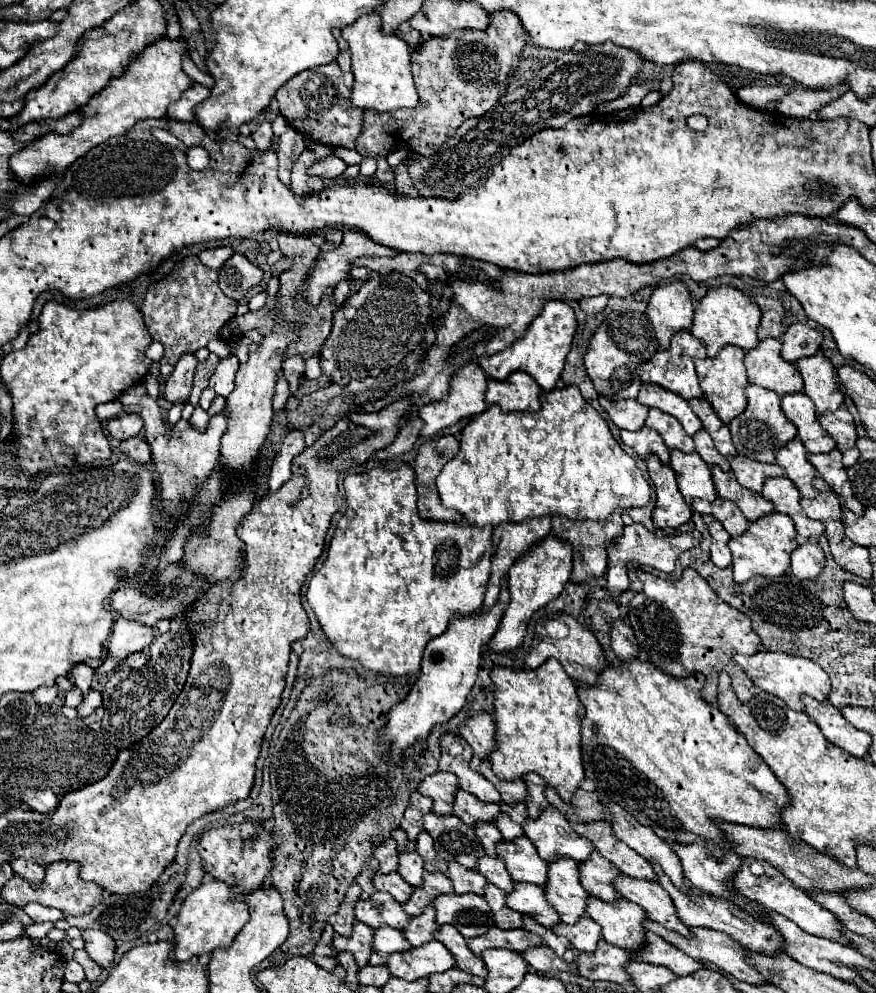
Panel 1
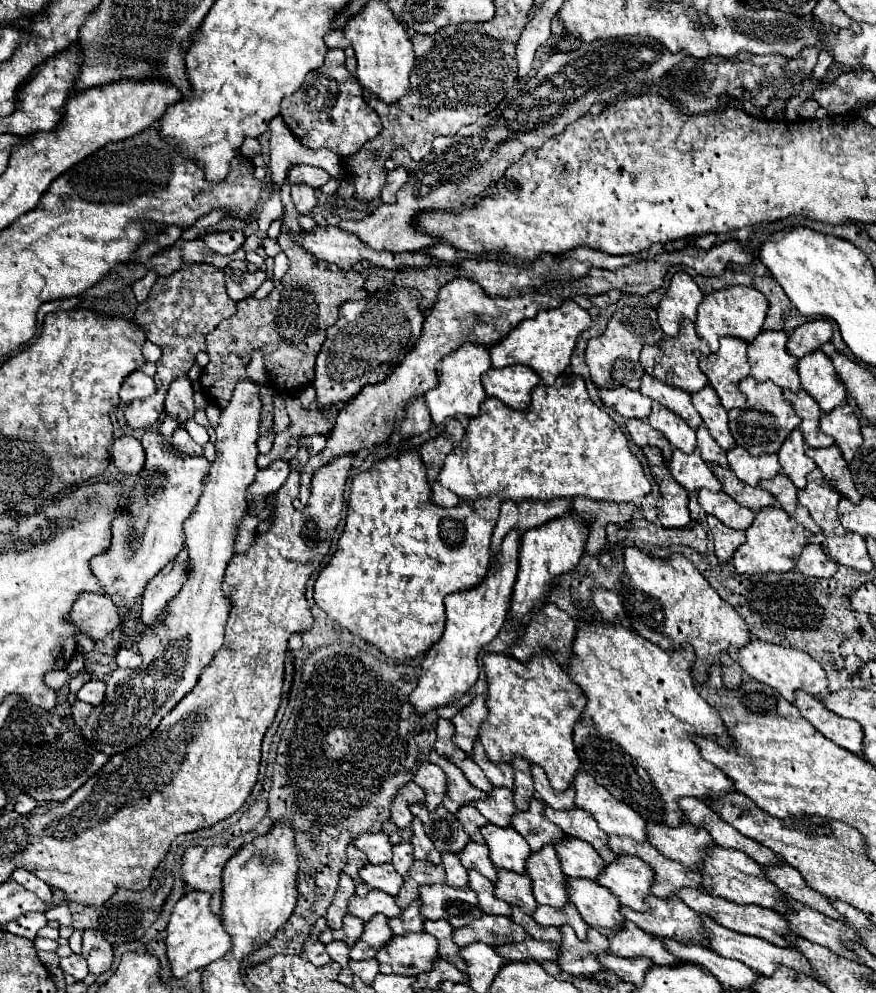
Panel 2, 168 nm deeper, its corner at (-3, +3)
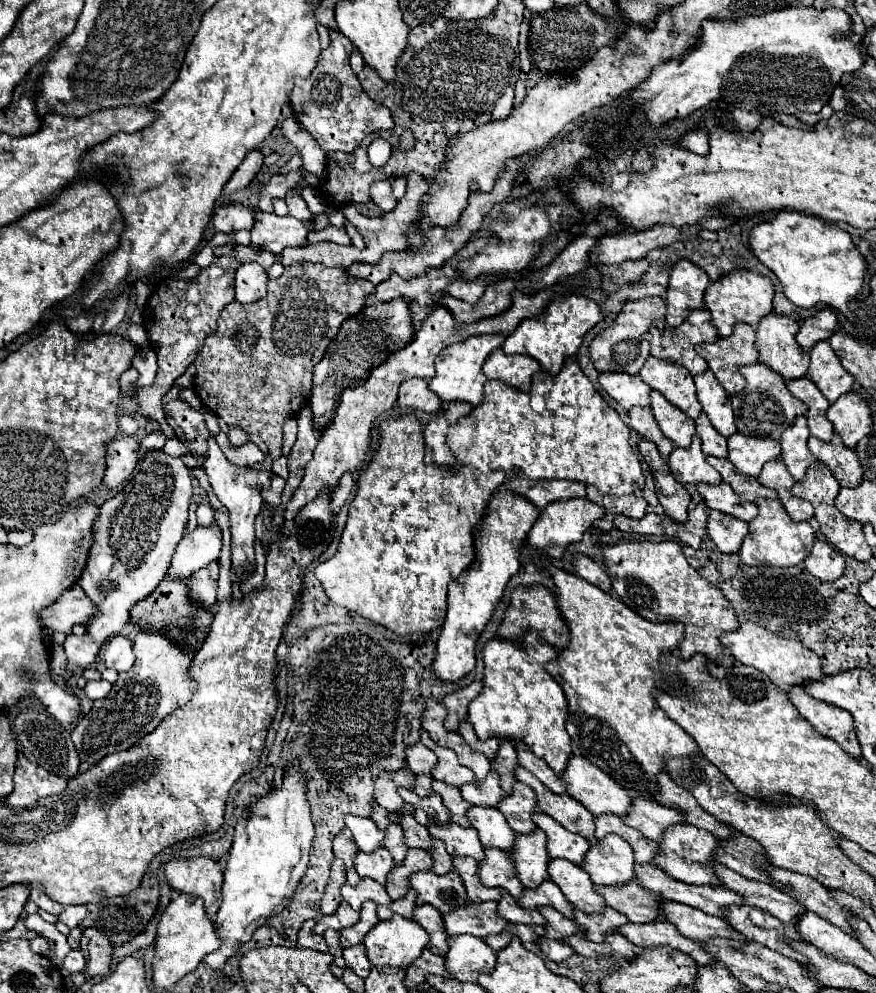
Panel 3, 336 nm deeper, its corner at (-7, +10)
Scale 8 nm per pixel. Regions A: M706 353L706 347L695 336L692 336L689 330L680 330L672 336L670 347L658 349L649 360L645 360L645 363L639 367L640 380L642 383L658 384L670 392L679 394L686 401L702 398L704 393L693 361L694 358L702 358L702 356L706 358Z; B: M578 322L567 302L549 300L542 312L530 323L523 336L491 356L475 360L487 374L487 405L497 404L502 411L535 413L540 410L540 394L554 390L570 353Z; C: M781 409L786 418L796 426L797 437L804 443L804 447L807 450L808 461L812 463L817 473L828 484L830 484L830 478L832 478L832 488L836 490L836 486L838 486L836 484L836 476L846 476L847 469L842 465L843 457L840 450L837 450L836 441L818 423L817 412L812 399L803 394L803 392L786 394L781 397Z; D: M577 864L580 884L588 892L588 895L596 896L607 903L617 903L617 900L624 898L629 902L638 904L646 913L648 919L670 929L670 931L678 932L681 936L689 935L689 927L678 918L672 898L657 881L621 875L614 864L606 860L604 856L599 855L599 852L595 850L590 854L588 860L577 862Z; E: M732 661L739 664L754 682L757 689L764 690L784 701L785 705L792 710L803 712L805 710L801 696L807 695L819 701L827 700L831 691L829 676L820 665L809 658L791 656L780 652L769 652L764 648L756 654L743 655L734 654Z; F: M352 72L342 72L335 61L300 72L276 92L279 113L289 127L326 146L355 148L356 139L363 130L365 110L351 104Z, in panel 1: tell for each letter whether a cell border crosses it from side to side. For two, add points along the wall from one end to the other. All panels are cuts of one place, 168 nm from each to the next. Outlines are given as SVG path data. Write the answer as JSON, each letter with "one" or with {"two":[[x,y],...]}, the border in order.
{"A":"one","B":{"two":[[487,377],[504,379],[512,371],[520,369],[525,371],[543,390]]},"C":{"two":[[836,449],[821,453],[807,453]]},"D":{"two":[[621,875],[613,884],[613,887],[621,897]]},"E":"one","F":"one"}

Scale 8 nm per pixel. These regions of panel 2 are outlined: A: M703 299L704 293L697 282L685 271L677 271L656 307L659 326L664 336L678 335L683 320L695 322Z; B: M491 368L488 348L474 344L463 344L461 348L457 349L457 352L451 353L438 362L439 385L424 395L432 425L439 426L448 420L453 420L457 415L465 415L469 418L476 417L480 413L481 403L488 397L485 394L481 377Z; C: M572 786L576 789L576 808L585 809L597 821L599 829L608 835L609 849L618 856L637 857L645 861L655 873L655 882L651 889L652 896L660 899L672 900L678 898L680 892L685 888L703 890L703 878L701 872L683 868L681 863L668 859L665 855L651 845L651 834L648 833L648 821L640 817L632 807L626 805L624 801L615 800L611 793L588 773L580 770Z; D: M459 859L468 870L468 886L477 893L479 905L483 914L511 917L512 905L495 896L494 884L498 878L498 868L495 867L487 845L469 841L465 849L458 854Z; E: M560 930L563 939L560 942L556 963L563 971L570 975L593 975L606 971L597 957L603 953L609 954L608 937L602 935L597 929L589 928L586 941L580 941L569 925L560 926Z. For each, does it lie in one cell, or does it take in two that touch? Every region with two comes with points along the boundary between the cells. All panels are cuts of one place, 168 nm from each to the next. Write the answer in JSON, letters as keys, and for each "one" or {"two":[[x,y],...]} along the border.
{"A":"one","B":"one","C":{"two":[[608,836],[627,836],[638,843],[649,842]]},"D":{"two":[[468,870],[476,870],[494,883]]},"E":"one"}

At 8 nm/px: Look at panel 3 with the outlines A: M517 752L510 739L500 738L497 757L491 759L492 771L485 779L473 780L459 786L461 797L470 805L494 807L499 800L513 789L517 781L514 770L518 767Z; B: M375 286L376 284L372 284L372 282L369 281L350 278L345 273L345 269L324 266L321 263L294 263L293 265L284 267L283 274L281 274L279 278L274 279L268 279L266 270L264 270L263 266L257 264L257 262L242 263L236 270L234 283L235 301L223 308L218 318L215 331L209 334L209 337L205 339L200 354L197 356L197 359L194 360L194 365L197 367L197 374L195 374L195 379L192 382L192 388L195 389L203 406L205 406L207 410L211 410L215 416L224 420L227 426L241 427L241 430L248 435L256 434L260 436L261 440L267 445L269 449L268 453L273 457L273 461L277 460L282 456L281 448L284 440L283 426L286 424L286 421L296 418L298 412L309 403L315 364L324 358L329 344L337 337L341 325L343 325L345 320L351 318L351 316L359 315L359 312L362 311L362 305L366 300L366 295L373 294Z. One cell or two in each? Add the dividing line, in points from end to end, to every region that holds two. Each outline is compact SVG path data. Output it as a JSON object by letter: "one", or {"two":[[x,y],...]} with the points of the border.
{"A":{"two":[[492,771],[497,775],[499,785],[505,794]]},"B":{"two":[[268,279],[266,281],[266,293],[262,297],[250,303],[235,301]]}}

